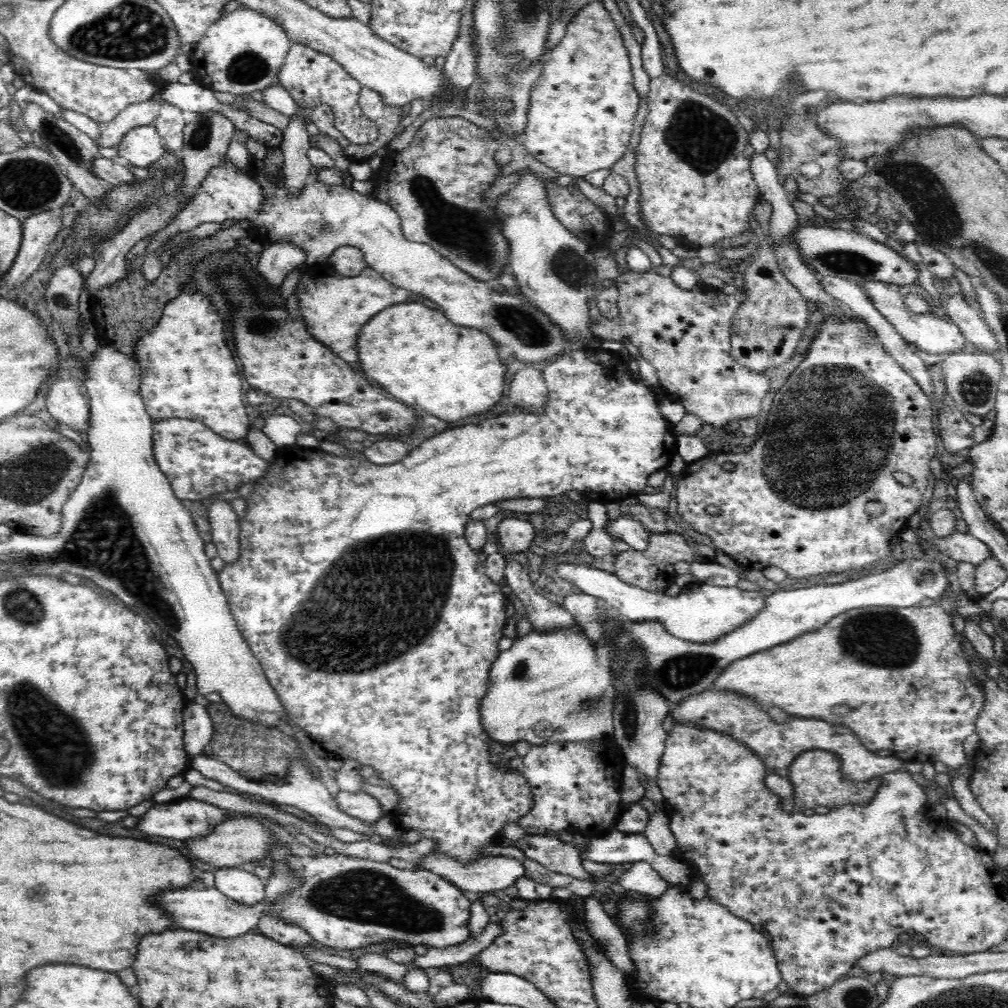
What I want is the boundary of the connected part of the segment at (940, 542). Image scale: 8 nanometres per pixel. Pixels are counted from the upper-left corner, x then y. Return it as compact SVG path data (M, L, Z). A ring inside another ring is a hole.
M954 532L948 537L934 536L931 538L934 550L958 562L980 565L984 560L996 558L985 542L974 538L969 533Z

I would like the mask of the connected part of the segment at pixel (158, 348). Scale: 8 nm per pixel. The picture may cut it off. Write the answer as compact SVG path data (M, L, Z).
M191 292L180 294L176 300L166 304L160 322L144 336L140 336L140 340L134 344L134 359L140 366L141 395L152 422L174 417L192 419L204 423L224 438L233 441L244 440L252 427L252 417L246 413L242 401L244 380L238 373L232 348L228 346L226 322L218 314L210 296Z

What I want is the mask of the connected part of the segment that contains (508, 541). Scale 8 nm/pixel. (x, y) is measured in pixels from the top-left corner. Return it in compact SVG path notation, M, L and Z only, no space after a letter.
M508 518L497 529L497 540L504 551L510 553L524 553L528 551L535 540L535 528L526 520Z

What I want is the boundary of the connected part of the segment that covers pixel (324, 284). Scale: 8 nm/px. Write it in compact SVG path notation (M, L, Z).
M369 266L358 276L344 276L332 269L323 272L314 267L301 276L294 293L299 300L299 313L310 336L345 360L362 378L365 378L365 374L358 363L357 349L360 329L386 306L403 303L410 298L408 290L387 282L379 272Z

